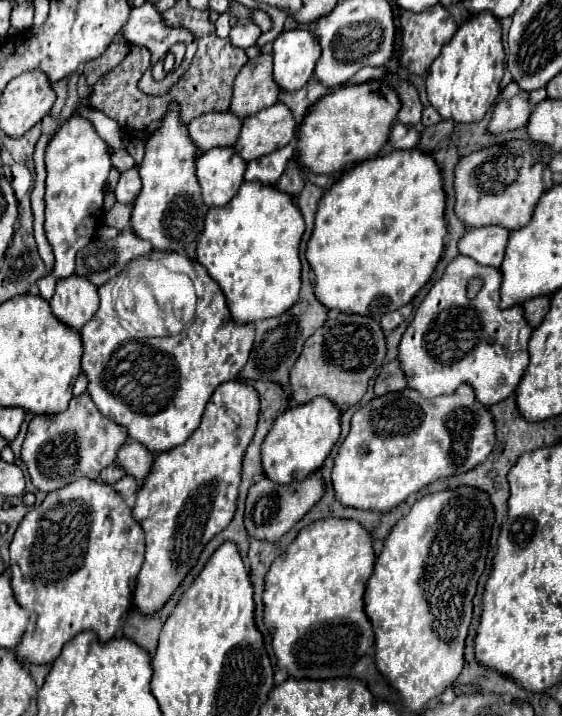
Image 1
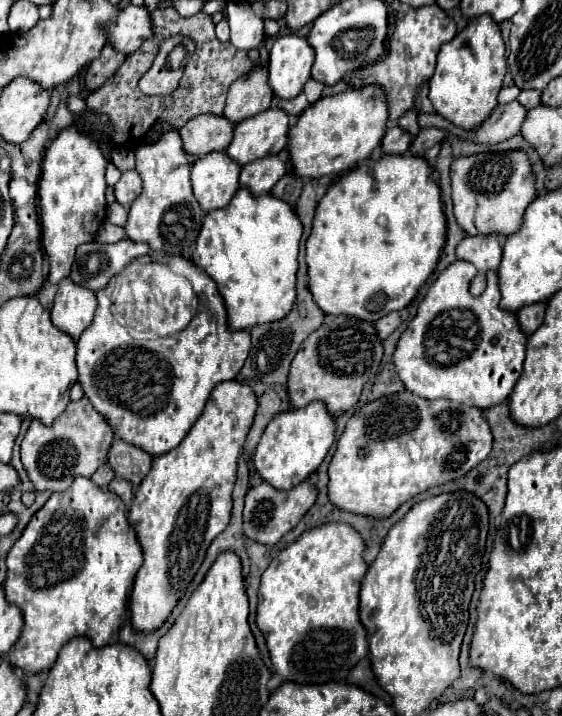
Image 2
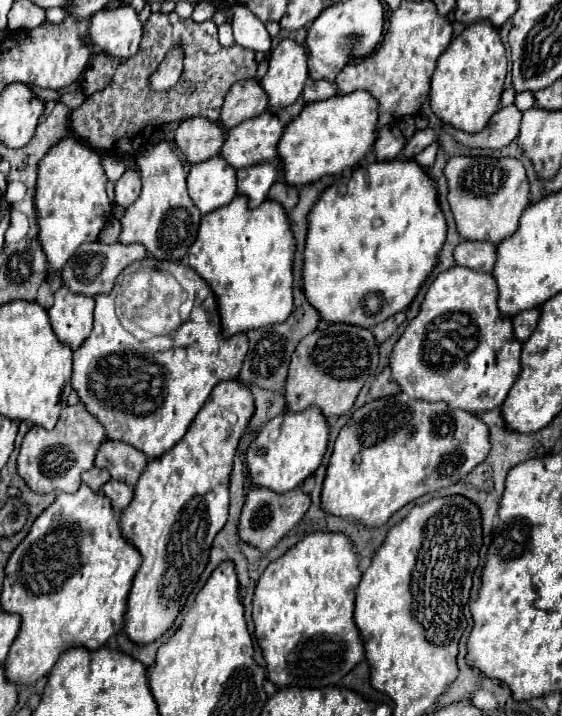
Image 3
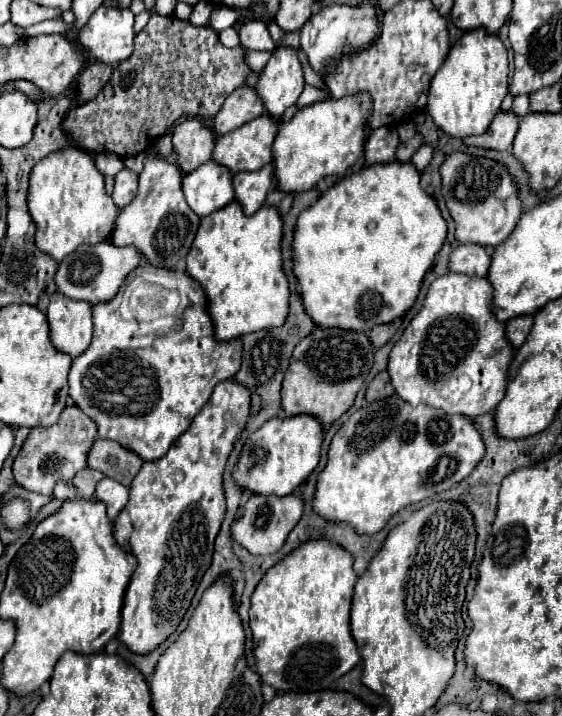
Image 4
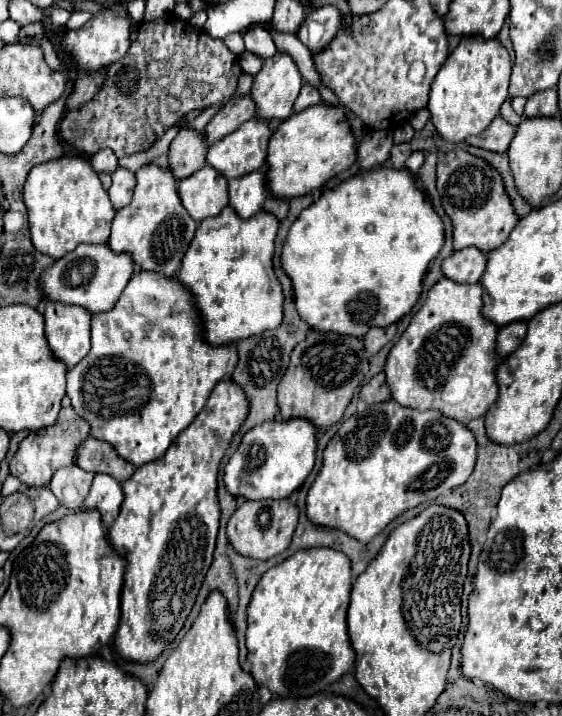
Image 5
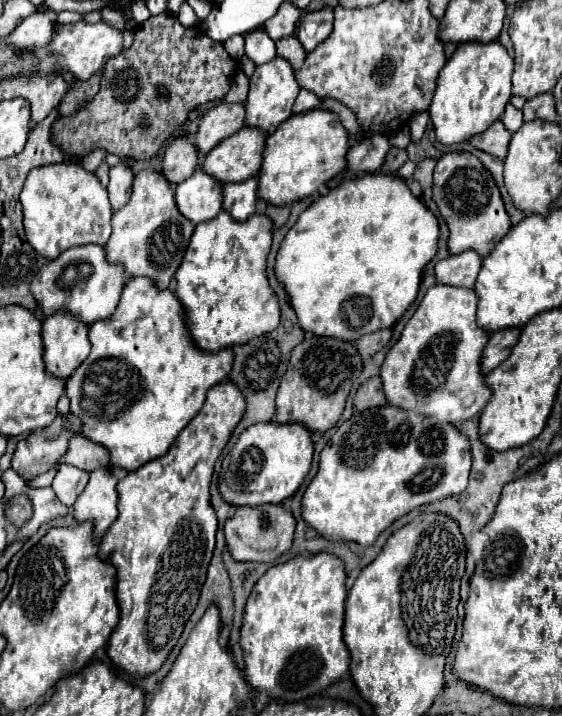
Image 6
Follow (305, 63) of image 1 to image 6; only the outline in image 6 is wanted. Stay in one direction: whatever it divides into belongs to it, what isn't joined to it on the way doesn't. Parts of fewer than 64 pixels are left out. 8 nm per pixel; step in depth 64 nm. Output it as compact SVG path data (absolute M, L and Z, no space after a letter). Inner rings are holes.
M276 56L272 62L258 66L250 78L250 92L246 100L246 124L262 128L264 132L272 132L280 122L284 122L292 114L292 106L298 92L300 84L296 82L294 68L288 60Z

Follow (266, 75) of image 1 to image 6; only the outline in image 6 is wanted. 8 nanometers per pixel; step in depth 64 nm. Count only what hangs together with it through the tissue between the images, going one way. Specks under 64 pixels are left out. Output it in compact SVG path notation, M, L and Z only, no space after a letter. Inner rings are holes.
M244 102L240 104L218 104L210 108L200 122L200 130L194 138L200 154L210 152L218 142L232 136L244 126Z

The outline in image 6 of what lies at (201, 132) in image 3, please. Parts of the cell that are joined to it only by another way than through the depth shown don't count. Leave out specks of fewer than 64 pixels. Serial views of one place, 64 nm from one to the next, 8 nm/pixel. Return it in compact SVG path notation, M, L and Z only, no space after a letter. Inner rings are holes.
M180 136L174 138L166 148L162 172L172 184L180 184L192 172L198 170L198 162L200 162L200 152L196 150L194 140L188 136Z

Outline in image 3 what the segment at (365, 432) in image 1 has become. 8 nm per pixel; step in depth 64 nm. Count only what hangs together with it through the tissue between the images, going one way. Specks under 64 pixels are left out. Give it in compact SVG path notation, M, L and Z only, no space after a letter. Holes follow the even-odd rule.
M398 392L394 396L364 404L340 430L326 470L322 506L330 514L354 518L370 528L382 526L394 512L398 512L408 502L424 494L442 490L464 478L480 462L486 460L488 452L488 426L484 426L484 422L476 414L468 414L466 410L452 410L446 402L412 400L404 392Z

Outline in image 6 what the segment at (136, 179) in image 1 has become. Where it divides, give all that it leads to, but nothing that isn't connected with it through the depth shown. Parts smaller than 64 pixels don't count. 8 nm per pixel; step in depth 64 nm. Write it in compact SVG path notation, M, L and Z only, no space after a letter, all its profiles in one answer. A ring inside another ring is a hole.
M114 166L110 168L110 184L108 184L108 196L114 210L120 210L128 204L130 192L132 192L132 180L134 174L126 166Z

